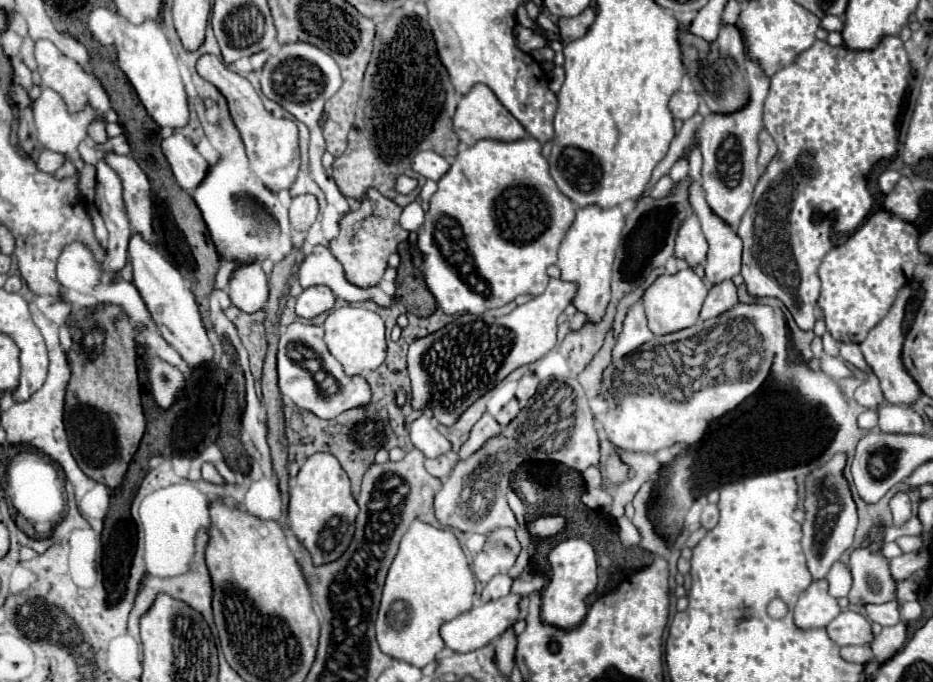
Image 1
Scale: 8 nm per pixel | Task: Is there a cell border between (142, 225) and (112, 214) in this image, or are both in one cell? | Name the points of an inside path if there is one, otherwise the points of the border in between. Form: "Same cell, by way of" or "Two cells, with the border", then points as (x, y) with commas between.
Two cells, with the border (103, 158), (119, 174), (119, 177), (121, 178), (123, 184), (123, 199), (125, 209), (127, 212), (127, 217), (129, 218), (131, 224), (132, 232)

